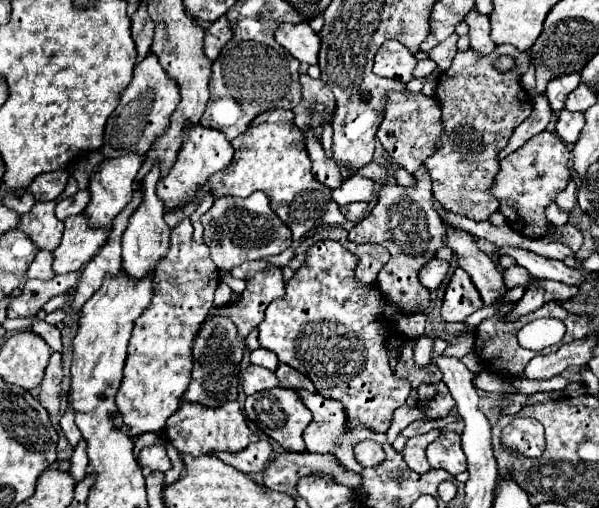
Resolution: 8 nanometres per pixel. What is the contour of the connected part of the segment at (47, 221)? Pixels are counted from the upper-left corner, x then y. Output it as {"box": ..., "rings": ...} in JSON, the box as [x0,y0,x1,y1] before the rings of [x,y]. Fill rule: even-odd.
{"box":[17,178,79,250],"rings":[[[69,178],[67,186],[59,198],[55,198],[51,202],[35,202],[27,214],[19,216],[17,230],[27,234],[39,248],[53,250],[61,242],[61,232],[63,232],[63,222],[55,216],[55,204],[59,200],[63,200],[65,196],[73,196],[73,192],[77,192],[77,190],[79,190],[77,182],[73,178]]]}

